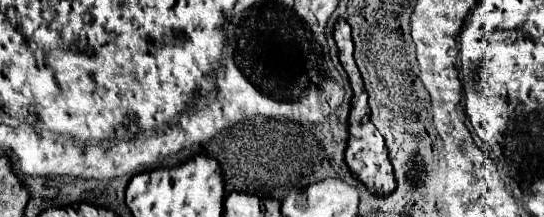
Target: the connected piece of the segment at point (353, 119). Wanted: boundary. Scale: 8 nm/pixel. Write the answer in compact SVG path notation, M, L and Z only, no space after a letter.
M337 20L335 30L333 30L337 48L339 48L339 60L349 76L351 88L353 88L353 100L351 100L351 112L349 112L349 142L347 142L347 150L345 150L345 162L349 166L349 170L373 192L373 194L391 194L395 190L395 176L393 176L393 166L387 158L387 148L385 148L385 140L381 136L381 132L371 124L369 120L369 106L367 106L367 92L363 88L363 80L361 74L355 66L353 60L353 42L351 42L351 28L345 20Z

